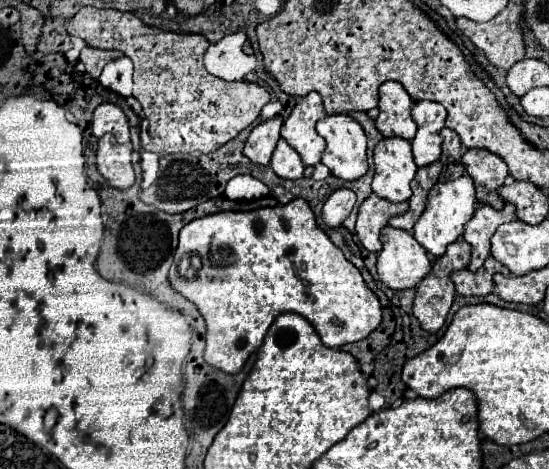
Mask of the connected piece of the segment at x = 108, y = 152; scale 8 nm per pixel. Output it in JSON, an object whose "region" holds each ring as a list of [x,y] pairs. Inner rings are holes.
{"region":[[[110,133],[100,137],[96,151],[96,167],[100,175],[114,189],[128,189],[134,185],[132,143],[118,143]]]}

